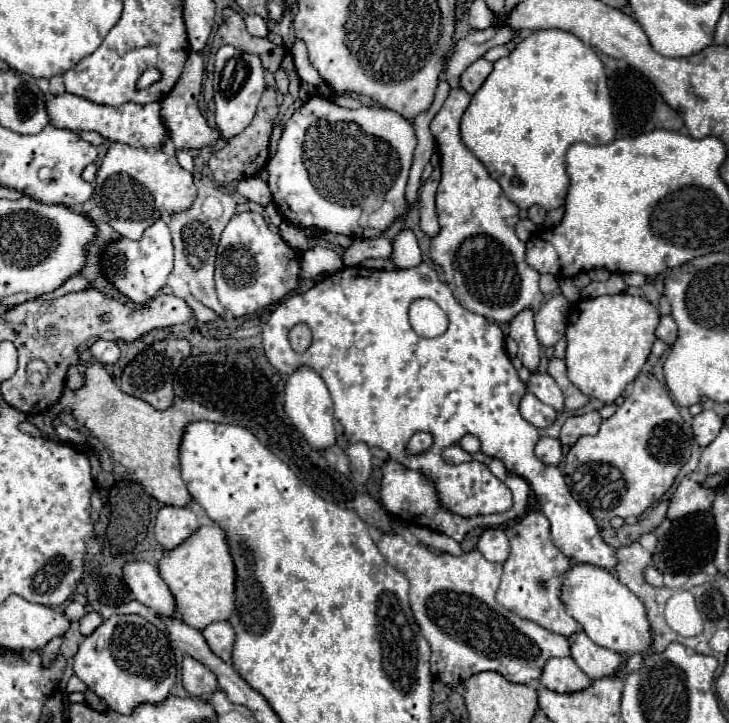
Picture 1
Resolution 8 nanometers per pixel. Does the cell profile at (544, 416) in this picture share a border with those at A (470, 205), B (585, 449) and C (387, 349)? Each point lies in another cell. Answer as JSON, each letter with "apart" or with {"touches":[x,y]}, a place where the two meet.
{"A":"apart","B":"apart","C":{"touches":[522,415]}}

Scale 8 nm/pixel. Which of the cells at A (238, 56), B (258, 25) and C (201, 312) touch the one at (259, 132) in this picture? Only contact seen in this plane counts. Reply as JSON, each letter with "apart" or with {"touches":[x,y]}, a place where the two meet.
{"A":{"touches":[252,117]},"B":"apart","C":"apart"}

